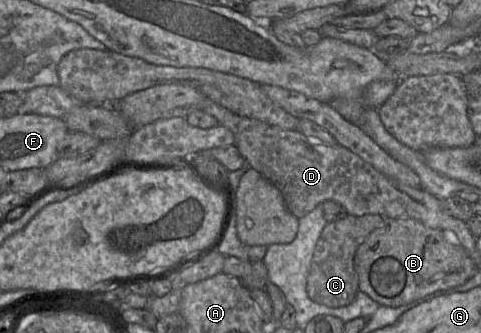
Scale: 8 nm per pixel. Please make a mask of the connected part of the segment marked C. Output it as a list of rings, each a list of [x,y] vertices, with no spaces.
[[[378,214],[346,215],[343,219],[326,224],[316,244],[307,277],[307,294],[313,302],[340,308],[354,301],[359,291],[354,268],[355,253],[369,234],[381,227],[386,219]]]

